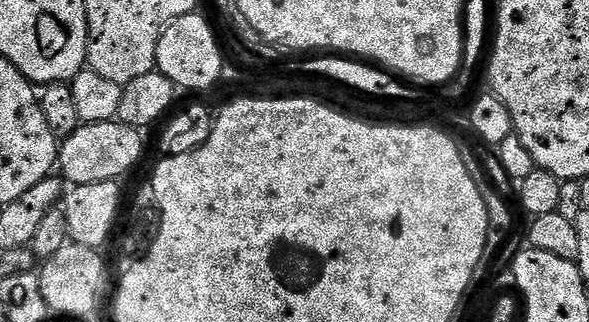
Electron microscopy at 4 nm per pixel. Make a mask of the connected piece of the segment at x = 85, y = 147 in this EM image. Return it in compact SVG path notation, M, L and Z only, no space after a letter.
M80 123L79 129L62 141L57 161L58 171L63 171L62 179L72 185L119 180L142 158L143 136L140 129L131 128L128 124Z

